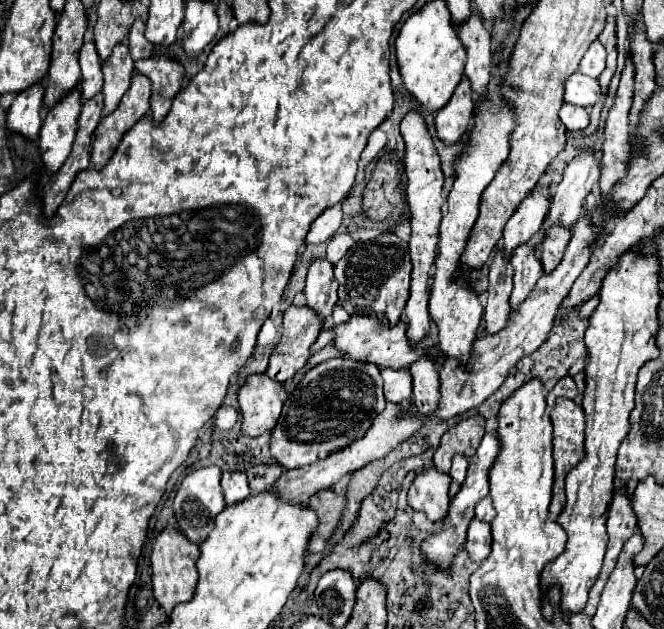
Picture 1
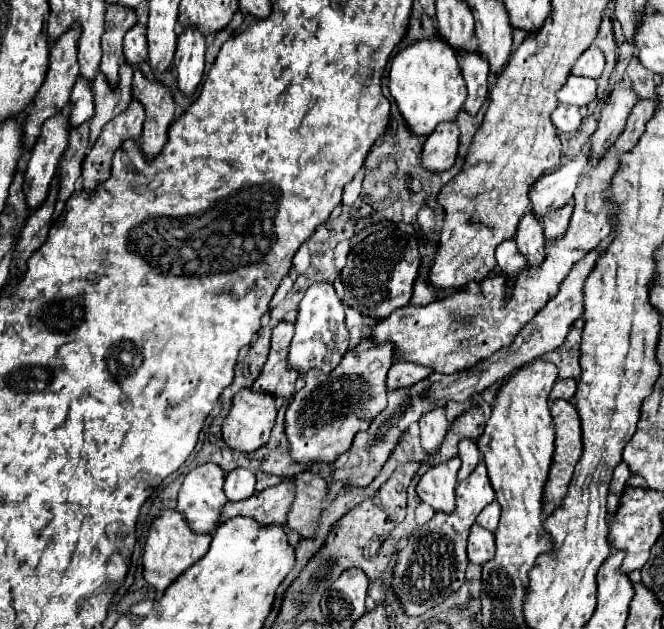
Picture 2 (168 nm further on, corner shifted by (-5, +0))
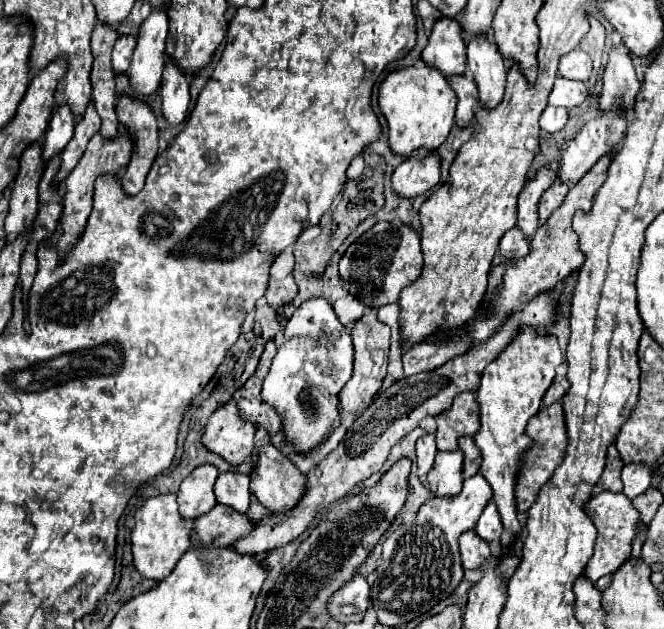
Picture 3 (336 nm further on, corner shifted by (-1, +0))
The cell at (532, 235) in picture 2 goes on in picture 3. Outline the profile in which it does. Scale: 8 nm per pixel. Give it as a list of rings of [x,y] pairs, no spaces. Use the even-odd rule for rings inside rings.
[[[545,168],[541,170],[533,180],[529,180],[529,184],[523,188],[521,196],[519,196],[519,220],[517,220],[517,228],[523,232],[525,238],[533,238],[537,228],[539,228],[539,220],[537,220],[537,202],[541,198],[541,194],[555,182],[555,172]]]

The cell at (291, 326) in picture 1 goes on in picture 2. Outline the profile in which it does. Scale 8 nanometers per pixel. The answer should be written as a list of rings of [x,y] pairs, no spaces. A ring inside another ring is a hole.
[[[279,322],[273,328],[269,358],[267,358],[259,378],[251,384],[251,390],[267,392],[275,398],[285,398],[285,400],[293,398],[295,382],[297,382],[299,374],[295,370],[285,370],[291,336],[293,336],[293,324]]]

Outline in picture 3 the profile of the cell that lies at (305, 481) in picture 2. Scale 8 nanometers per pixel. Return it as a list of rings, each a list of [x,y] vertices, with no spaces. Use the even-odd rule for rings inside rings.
[[[265,446],[259,450],[259,464],[251,472],[251,492],[271,514],[289,512],[299,504],[299,500],[307,492],[307,476],[301,474],[299,468],[287,456],[283,456],[275,446]]]

